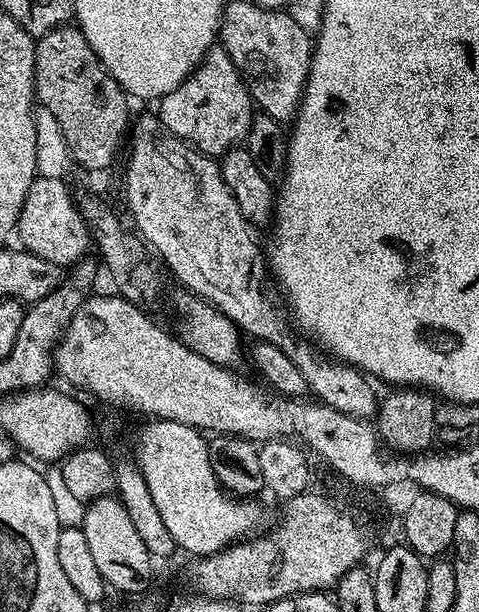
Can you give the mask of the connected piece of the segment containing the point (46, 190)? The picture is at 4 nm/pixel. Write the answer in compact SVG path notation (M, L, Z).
M36 177L25 197L21 215L17 217L16 237L30 254L39 256L62 268L82 261L91 250L91 230L78 210L74 195L69 195L66 183L59 178Z

